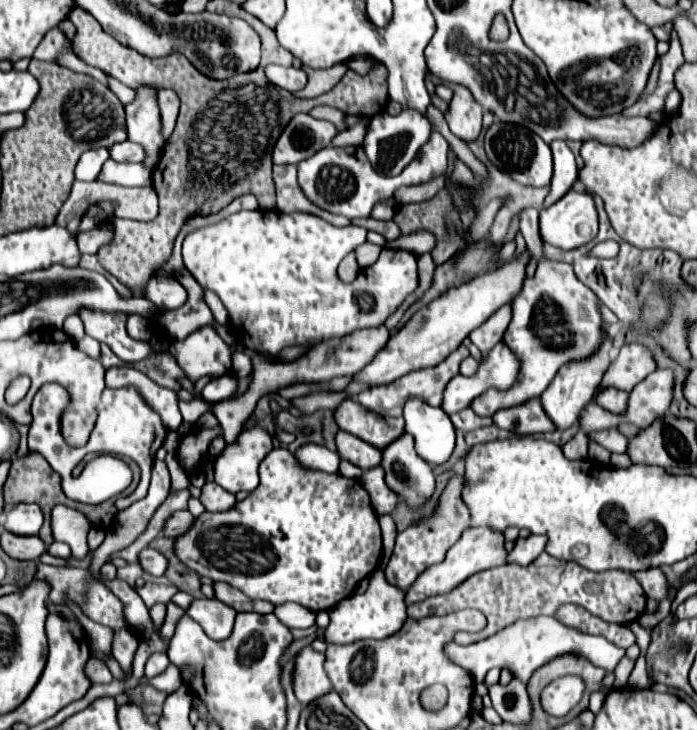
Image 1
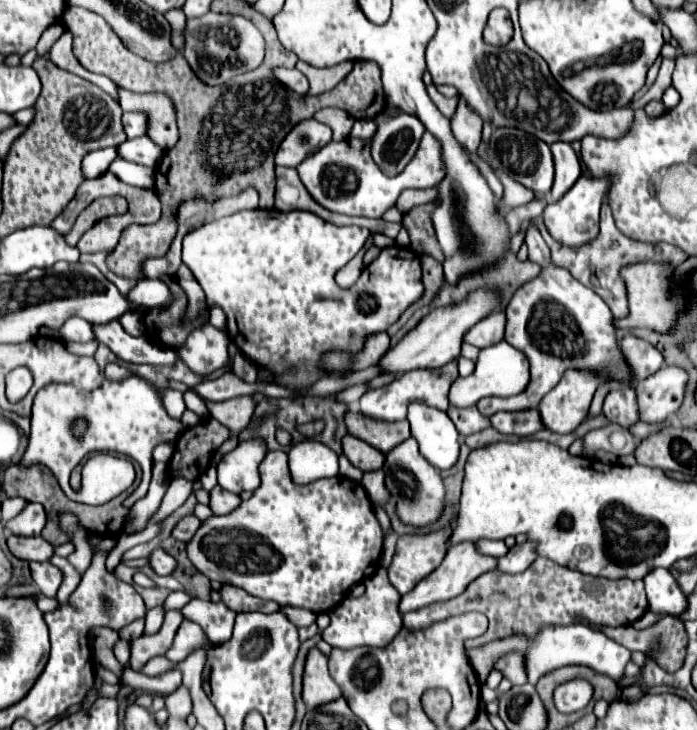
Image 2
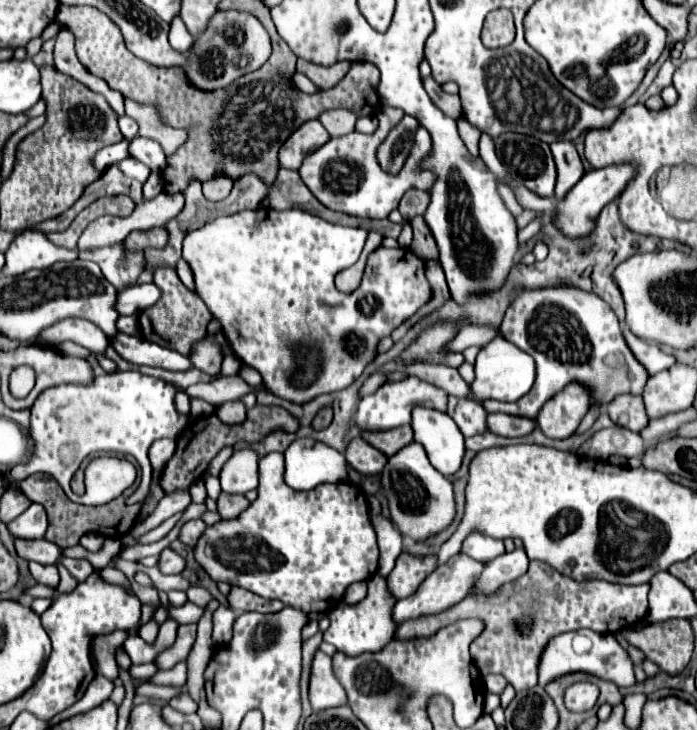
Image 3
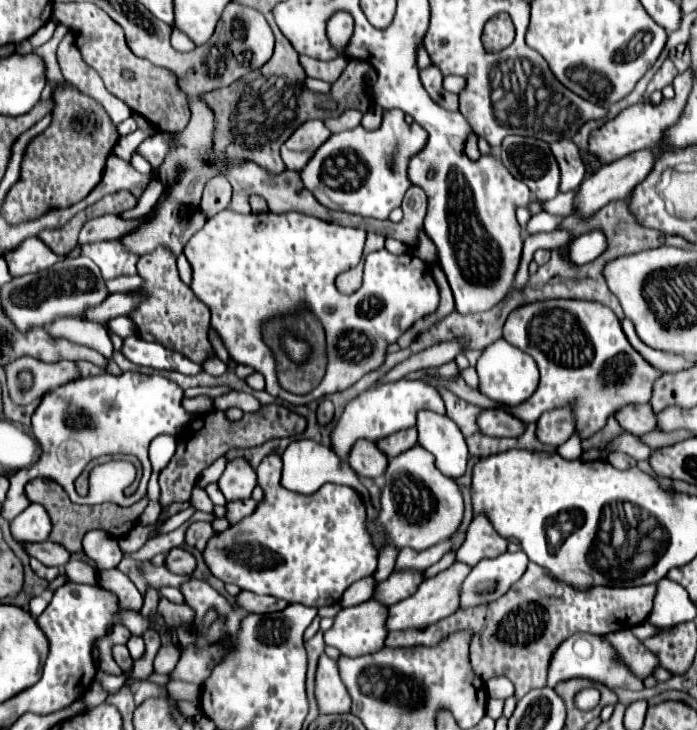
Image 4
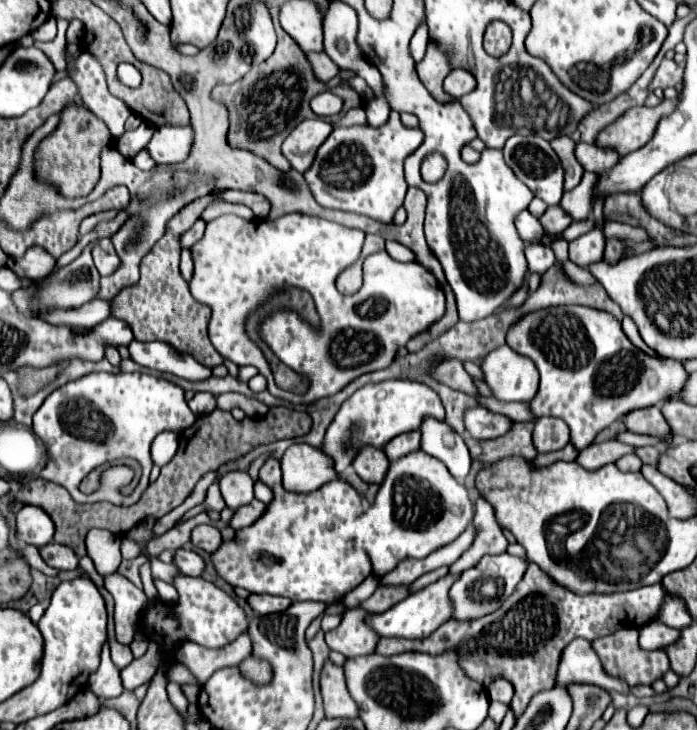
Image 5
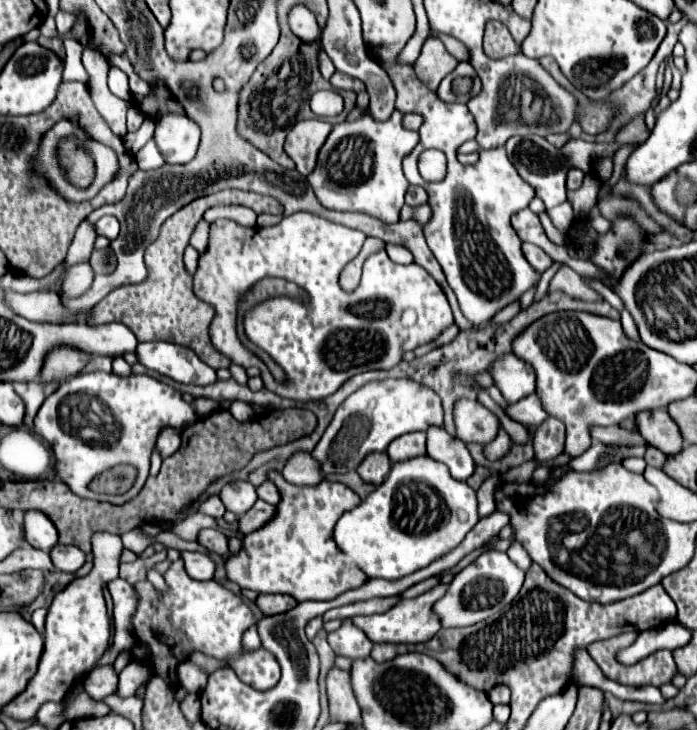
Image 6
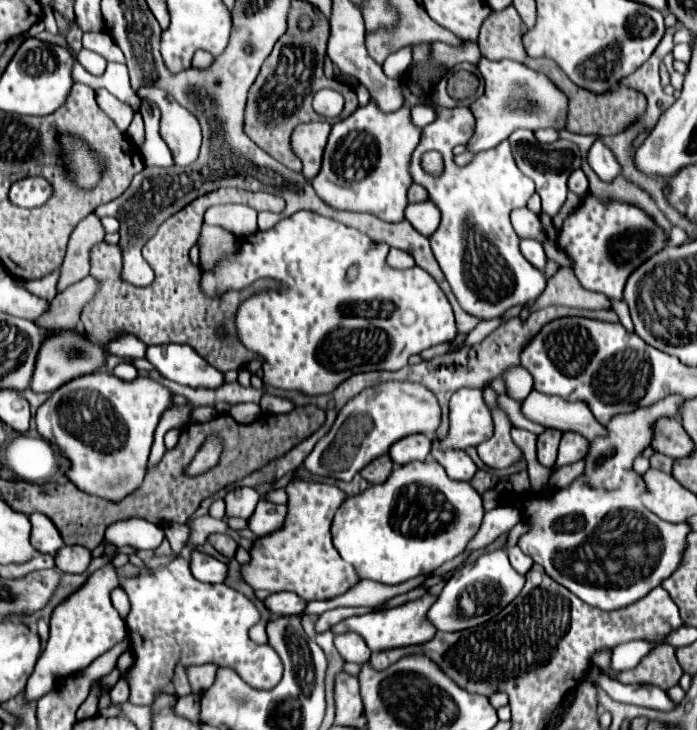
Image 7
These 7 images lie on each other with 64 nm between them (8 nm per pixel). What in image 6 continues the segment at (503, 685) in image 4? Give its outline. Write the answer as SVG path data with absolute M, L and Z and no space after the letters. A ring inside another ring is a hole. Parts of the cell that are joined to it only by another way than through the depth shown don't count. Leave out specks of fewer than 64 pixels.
M494 686L494 688L488 692L488 698L490 698L494 704L508 704L508 702L510 702L510 688L508 688L508 686Z

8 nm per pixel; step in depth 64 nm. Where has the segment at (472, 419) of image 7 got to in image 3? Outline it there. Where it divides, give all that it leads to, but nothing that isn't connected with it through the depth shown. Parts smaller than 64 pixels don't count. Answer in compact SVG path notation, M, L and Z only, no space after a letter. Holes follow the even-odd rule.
M488 414L488 430L500 436L526 436L536 428L536 420L510 414Z

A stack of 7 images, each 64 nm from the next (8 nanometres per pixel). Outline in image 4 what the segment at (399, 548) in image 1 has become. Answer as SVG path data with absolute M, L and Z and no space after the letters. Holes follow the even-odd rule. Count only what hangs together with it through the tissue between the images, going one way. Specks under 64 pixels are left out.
M396 570L390 574L388 580L378 584L378 600L386 606L392 606L416 592L416 588L422 584L424 572L414 572L414 570Z

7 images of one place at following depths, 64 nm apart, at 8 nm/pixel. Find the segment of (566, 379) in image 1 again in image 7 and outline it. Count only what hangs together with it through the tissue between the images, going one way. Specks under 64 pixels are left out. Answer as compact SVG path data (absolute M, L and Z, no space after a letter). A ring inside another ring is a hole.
M546 428L546 432L542 432L538 436L536 450L538 450L538 462L542 466L546 466L546 468L552 468L554 466L560 438L562 438L562 432L556 430L556 428Z

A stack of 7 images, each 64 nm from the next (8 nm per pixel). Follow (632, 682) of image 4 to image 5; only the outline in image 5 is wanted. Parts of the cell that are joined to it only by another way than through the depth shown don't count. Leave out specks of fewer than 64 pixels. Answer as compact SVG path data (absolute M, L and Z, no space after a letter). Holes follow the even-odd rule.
M574 638L562 652L558 672L556 672L556 686L566 684L596 684L608 692L632 692L636 696L652 696L654 690L650 686L628 686L618 676L610 676L604 672L600 656L594 652L592 642L586 638Z

